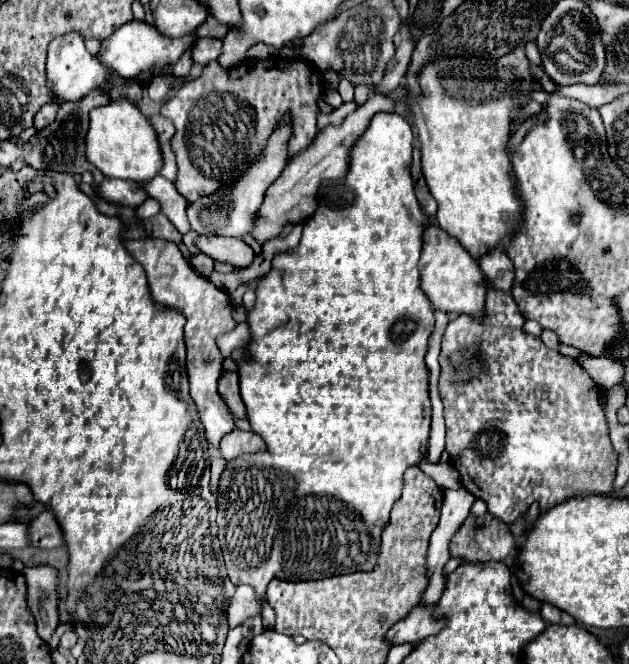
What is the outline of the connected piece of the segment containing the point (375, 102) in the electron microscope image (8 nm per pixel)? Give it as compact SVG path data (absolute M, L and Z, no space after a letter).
M374 93L354 113L346 115L340 125L326 125L322 131L318 131L312 145L308 149L304 149L300 155L294 155L290 159L288 167L282 171L282 175L266 189L264 201L258 209L260 217L264 217L264 221L260 221L260 225L256 225L256 229L252 229L250 235L258 243L266 243L266 241L278 237L282 233L284 225L290 225L290 223L298 225L298 223L306 221L316 211L316 191L320 187L320 181L322 179L342 179L348 171L348 153L350 153L350 147L354 145L354 141L366 131L370 119L376 113L392 111L392 109L394 109L394 103L390 97Z

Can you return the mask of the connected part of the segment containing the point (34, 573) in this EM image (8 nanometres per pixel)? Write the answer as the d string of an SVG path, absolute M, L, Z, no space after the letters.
M40 565L32 569L24 569L22 575L28 583L28 605L36 617L38 635L48 643L50 635L58 627L58 593L56 579L58 573L54 567Z

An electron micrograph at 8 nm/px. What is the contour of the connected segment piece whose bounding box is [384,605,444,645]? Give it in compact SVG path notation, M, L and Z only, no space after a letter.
M418 605L410 611L410 615L402 621L398 621L396 625L392 625L392 629L388 629L388 637L384 637L384 641L388 641L390 645L402 645L402 643L412 643L418 645L420 641L424 641L424 637L436 635L442 629L444 621L442 619L434 619L434 607L428 605Z

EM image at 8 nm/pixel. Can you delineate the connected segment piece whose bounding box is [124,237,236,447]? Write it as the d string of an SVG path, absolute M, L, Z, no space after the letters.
M146 237L146 239L124 239L124 247L132 257L144 267L148 277L150 295L160 307L176 309L186 317L184 325L184 341L186 341L186 369L190 383L190 395L198 407L200 419L206 427L206 435L214 447L218 447L218 441L234 429L234 417L228 411L226 403L218 395L218 379L222 375L222 355L216 347L216 337L234 329L236 321L232 319L232 305L228 295L214 287L206 277L198 275L192 265L182 257L176 243L158 239L158 237Z

